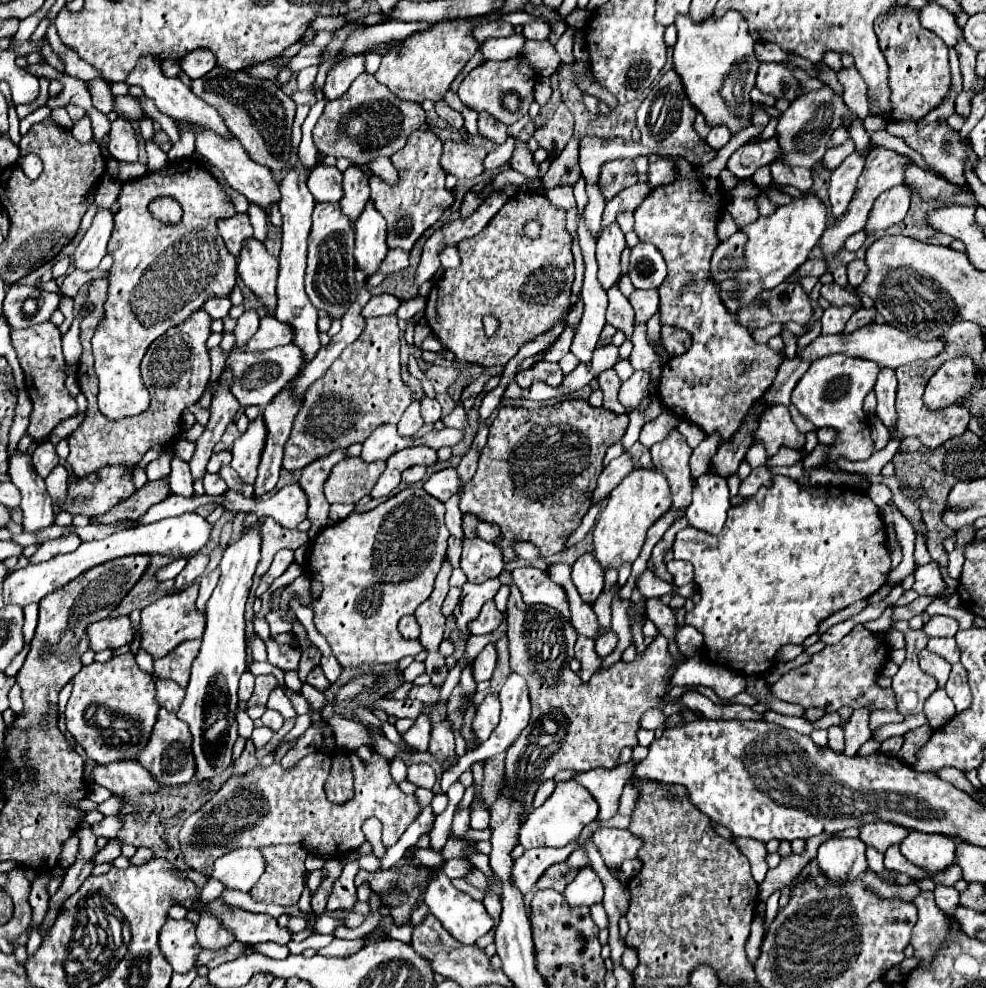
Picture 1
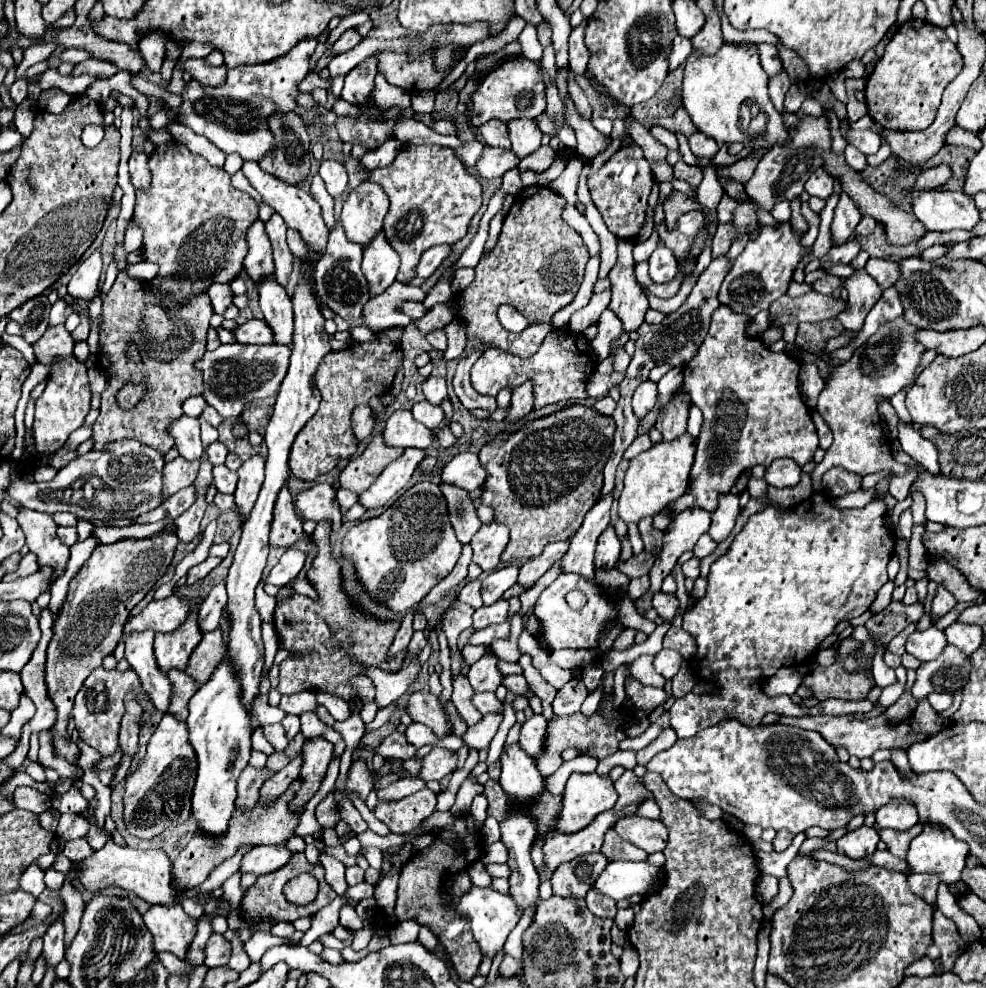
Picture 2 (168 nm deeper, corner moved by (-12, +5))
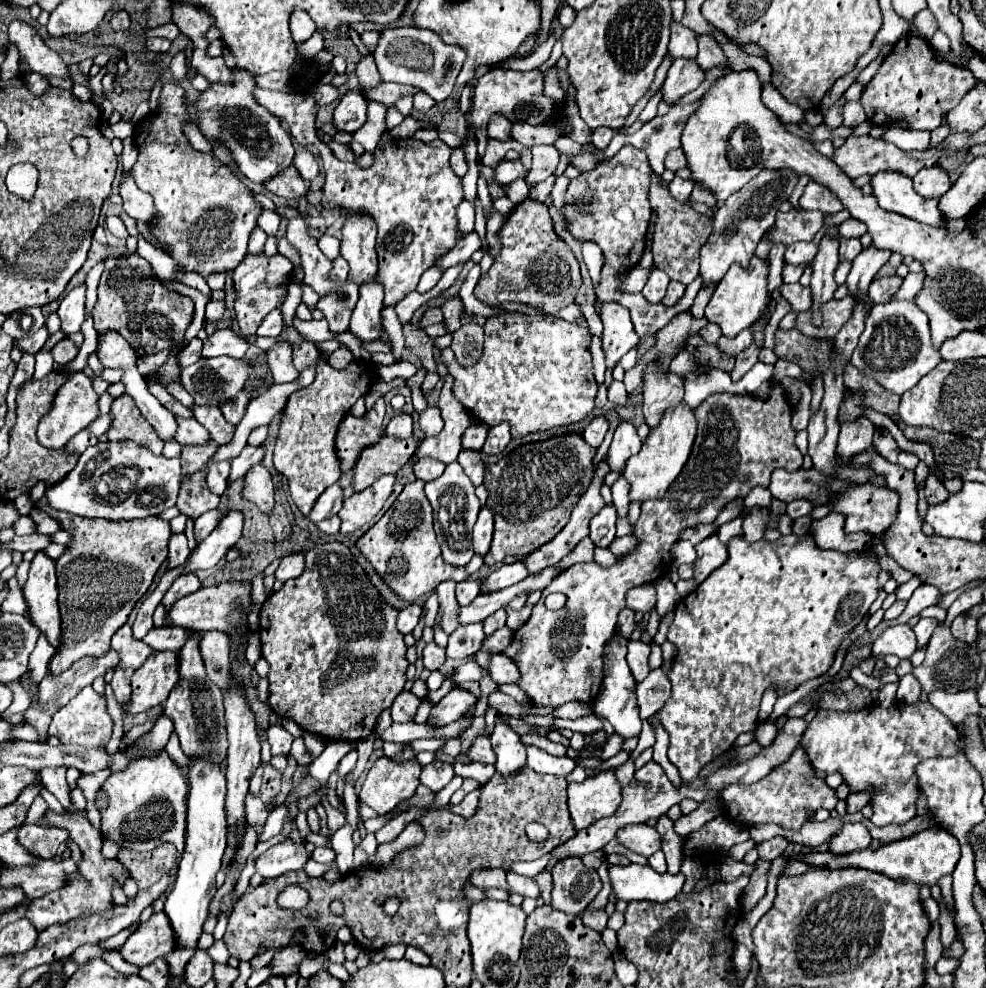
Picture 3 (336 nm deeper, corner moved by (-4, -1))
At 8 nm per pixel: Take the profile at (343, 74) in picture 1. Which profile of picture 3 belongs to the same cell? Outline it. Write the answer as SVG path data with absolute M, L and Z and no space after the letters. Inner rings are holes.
M353 90L353 92L347 92L339 106L335 108L335 114L333 114L333 126L335 130L341 130L341 132L357 132L363 122L365 122L365 110L367 110L367 100L363 98L361 90Z

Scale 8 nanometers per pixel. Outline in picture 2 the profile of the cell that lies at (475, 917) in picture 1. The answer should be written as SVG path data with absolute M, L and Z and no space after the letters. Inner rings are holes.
M471 886L469 892L465 892L461 896L455 896L453 898L453 908L459 916L469 918L471 932L473 932L477 944L481 946L483 954L489 954L489 956L493 956L497 950L503 948L509 932L515 928L515 924L519 922L519 916L521 916L515 902L511 900L511 896L499 894L491 888L479 888L479 886Z

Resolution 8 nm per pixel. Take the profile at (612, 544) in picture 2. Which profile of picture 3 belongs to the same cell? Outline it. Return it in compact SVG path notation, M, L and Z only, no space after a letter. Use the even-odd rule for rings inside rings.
M605 504L591 520L591 540L595 546L607 548L611 540L615 538L615 520L617 520L617 508L615 504Z

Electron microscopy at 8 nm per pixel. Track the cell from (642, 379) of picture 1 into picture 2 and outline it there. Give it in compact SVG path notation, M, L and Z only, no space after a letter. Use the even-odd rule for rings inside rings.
M647 380L639 384L639 388L633 394L633 412L637 418L643 418L653 406L657 404L657 384Z

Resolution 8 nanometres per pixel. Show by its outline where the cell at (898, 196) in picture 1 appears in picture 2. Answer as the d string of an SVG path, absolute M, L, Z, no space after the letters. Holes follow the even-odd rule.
M945 164L935 166L935 168L927 168L927 170L923 170L923 172L917 176L917 180L915 180L915 184L913 184L913 190L907 192L907 196L915 194L915 192L919 192L919 190L933 190L933 188L945 184L949 178L951 178L951 168L945 166Z

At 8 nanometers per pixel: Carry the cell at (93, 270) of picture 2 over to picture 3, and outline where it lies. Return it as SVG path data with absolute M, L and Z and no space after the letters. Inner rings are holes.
M85 284L73 288L59 304L59 318L61 318L61 332L67 336L81 330L81 324L85 320Z

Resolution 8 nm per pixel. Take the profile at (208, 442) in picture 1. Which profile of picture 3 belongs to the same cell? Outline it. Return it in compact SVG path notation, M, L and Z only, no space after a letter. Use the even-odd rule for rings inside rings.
M173 534L169 540L169 558L167 558L167 570L173 570L177 566L181 566L187 556L189 556L189 548L187 548L187 538L185 534Z

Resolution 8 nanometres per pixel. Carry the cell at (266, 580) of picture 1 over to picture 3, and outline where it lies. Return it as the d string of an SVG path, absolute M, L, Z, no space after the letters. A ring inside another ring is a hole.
M295 552L295 554L287 554L285 558L281 558L275 576L277 580L287 582L291 578L299 578L303 570L305 570L305 556L301 552Z

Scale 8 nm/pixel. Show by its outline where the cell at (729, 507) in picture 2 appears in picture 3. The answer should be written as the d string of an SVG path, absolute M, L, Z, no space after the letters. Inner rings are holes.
M709 536L701 544L697 544L695 550L697 550L697 560L693 562L695 582L701 584L715 568L719 568L727 560L727 546L721 544L717 536Z

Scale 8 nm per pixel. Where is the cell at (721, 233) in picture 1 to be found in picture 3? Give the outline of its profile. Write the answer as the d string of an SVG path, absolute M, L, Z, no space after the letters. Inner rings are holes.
M627 144L611 160L597 164L593 170L583 172L579 178L573 178L569 182L567 196L565 196L565 204L571 210L561 210L565 228L575 240L579 240L579 242L591 240L603 250L601 282L595 286L597 300L599 302L617 302L617 304L623 304L625 308L629 308L635 332L639 336L659 332L677 314L690 309L701 290L701 278L697 278L686 286L683 298L671 307L662 303L649 304L641 293L619 292L623 282L621 282L621 278L617 278L617 274L629 272L631 268L635 268L645 252L645 234L647 234L649 218L651 218L651 204L647 198L649 182L651 182L651 166L649 166L647 154L643 150L637 150L631 144Z

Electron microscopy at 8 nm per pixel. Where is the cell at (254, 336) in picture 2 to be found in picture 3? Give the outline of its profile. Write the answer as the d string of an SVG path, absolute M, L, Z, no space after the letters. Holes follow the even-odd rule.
M215 330L215 334L207 336L201 348L203 358L213 356L231 356L231 358L243 358L249 344L237 336L233 330Z

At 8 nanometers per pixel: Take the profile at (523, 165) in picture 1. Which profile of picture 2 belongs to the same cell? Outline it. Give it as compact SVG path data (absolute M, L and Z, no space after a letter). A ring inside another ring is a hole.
M511 120L507 122L509 138L513 142L513 152L519 158L533 154L541 146L541 132L535 120Z

